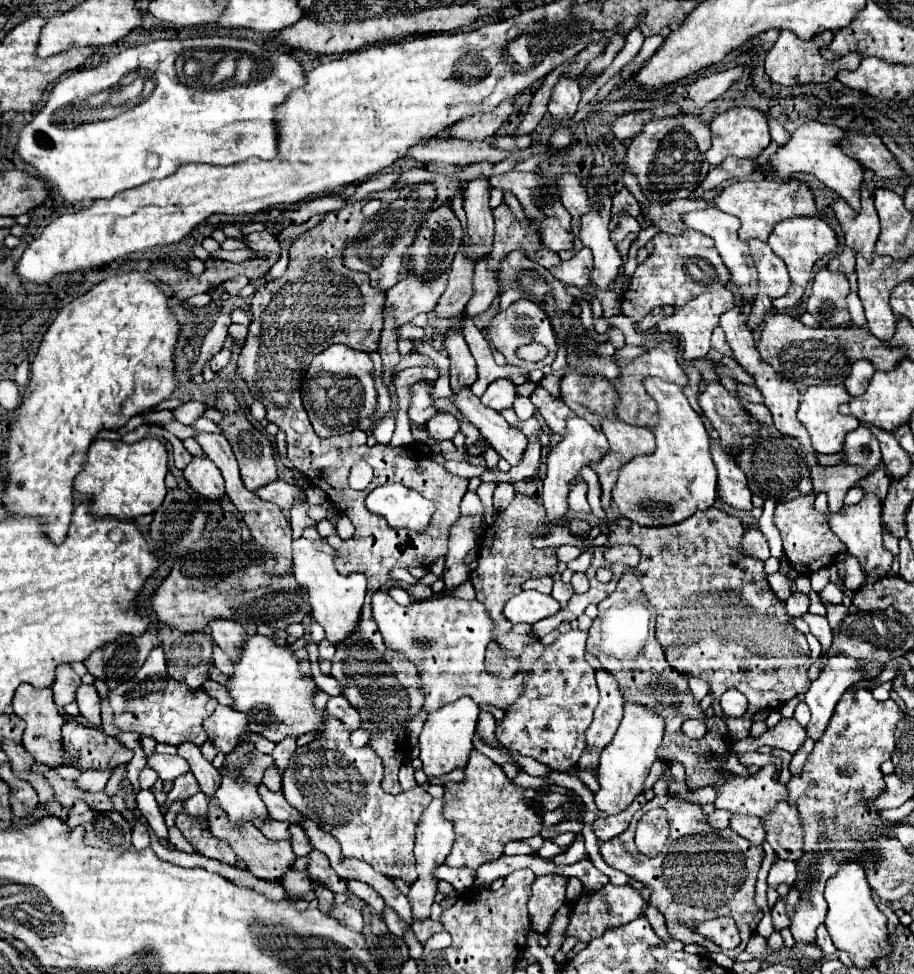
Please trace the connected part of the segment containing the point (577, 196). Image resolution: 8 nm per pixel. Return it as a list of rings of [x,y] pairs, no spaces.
[[[572,173],[560,175],[558,195],[560,195],[566,211],[572,215],[572,235],[574,235],[572,251],[576,253],[582,247],[582,241],[578,239],[578,231],[580,231],[580,215],[584,215],[588,211],[588,195],[586,195],[584,187],[580,185],[580,179]]]

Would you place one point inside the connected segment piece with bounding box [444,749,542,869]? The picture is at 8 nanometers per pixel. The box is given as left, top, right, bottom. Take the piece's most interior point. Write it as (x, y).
(487, 810)

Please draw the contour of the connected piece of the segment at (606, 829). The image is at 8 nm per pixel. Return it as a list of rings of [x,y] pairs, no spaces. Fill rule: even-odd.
[[[638,795],[634,799],[632,805],[628,805],[628,809],[622,813],[622,815],[608,815],[608,817],[598,817],[596,823],[594,823],[594,833],[598,835],[600,841],[608,841],[616,835],[620,835],[622,831],[626,831],[632,815],[646,805],[646,797],[644,795]]]

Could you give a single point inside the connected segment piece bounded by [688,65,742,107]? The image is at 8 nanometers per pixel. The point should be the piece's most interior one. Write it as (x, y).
(707, 88)

